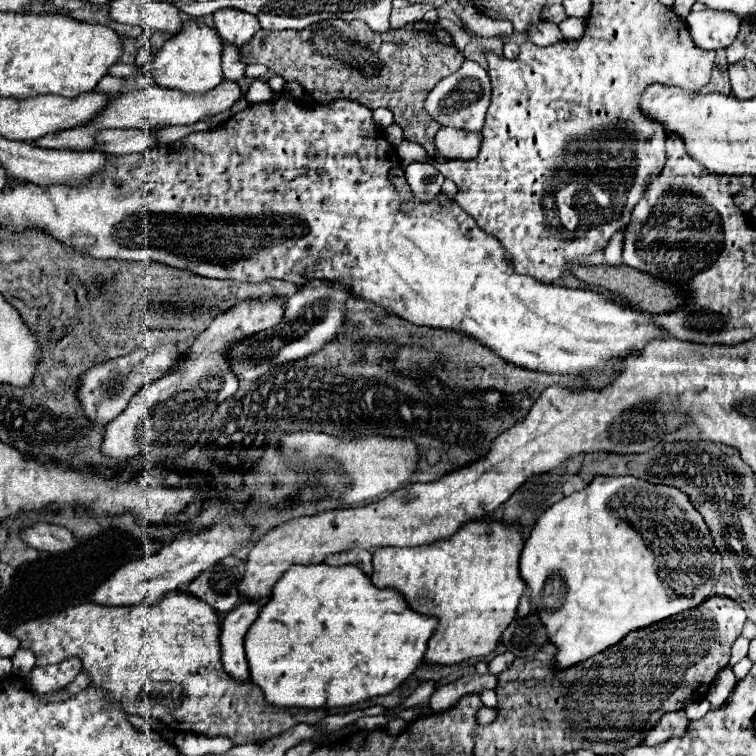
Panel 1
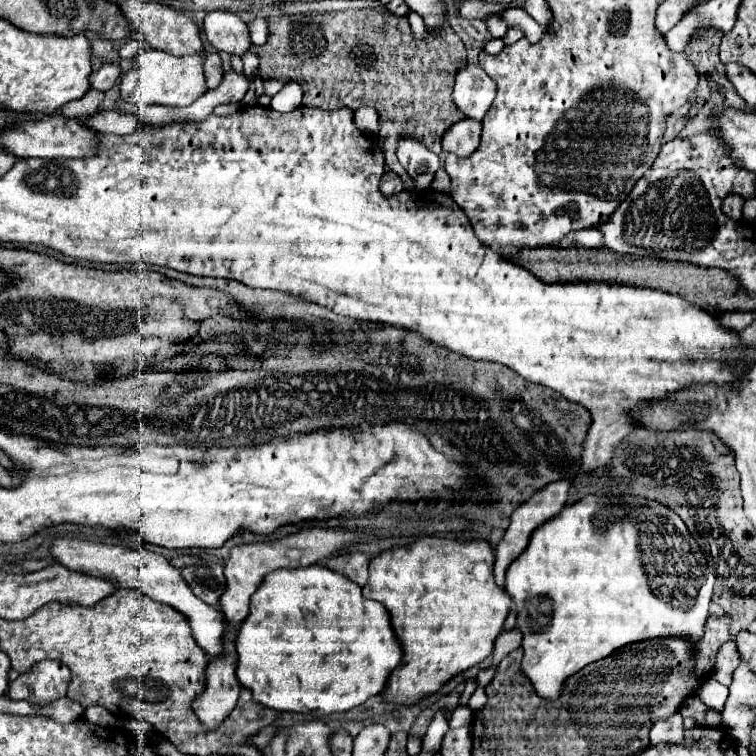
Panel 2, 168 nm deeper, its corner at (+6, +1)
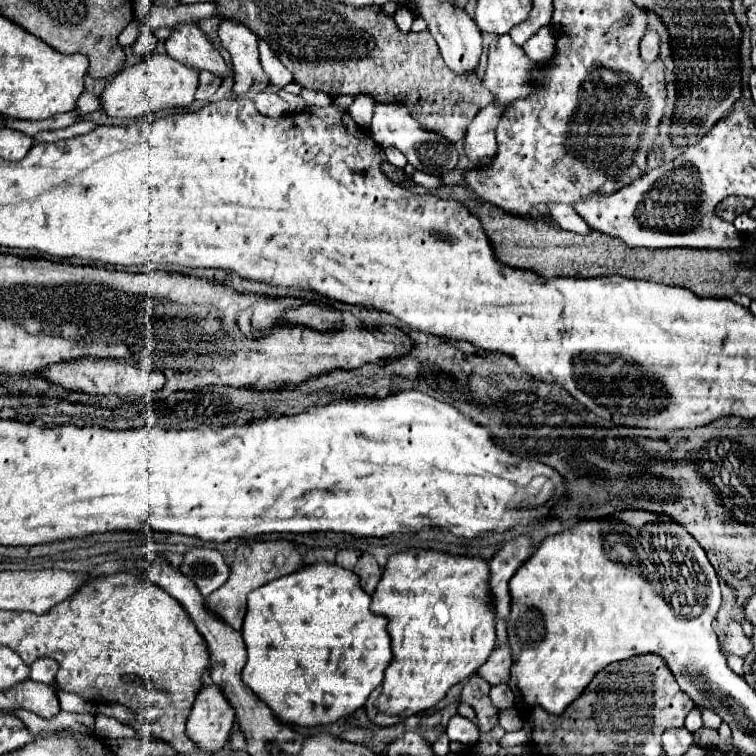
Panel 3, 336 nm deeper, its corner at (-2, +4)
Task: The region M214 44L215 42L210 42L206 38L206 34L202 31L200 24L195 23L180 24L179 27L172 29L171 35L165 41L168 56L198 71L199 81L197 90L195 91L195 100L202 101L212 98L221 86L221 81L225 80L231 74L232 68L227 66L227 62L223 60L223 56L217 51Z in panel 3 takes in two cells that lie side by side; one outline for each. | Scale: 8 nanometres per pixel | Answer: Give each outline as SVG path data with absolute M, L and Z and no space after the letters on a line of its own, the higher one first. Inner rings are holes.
M187 23L172 29L165 41L165 48L173 60L195 71L209 72L223 81L231 74L232 68L227 66L214 44L206 38L200 24Z
M198 71L198 78L198 86L194 96L195 100L202 101L212 98L221 86L221 79L205 71Z

